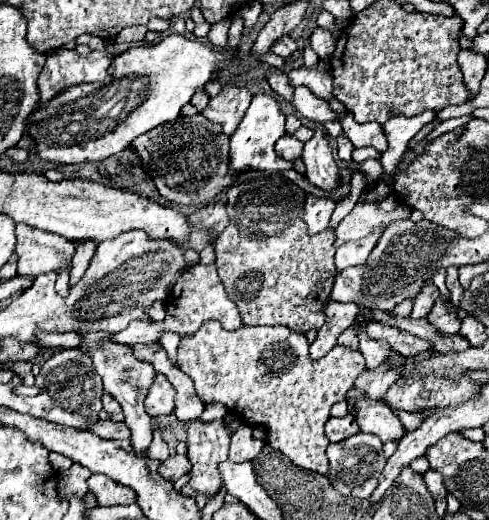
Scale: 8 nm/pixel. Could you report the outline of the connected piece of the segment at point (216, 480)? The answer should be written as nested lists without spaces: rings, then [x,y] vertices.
[[[195,420],[187,426],[187,458],[191,460],[187,486],[207,498],[213,498],[223,486],[217,464],[227,458],[229,438],[231,436],[223,428],[221,420]]]

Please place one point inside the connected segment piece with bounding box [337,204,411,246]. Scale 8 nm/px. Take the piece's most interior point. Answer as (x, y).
(364, 217)

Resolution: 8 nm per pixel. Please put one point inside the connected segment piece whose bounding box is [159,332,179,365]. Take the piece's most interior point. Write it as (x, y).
(171, 343)

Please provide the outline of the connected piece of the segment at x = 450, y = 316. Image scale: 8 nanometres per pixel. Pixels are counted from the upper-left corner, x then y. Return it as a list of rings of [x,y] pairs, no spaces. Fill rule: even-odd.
[[[439,298],[433,306],[433,310],[429,312],[429,318],[427,318],[441,334],[457,334],[459,332],[459,320],[453,312],[447,312],[445,306],[443,306],[443,298]]]

